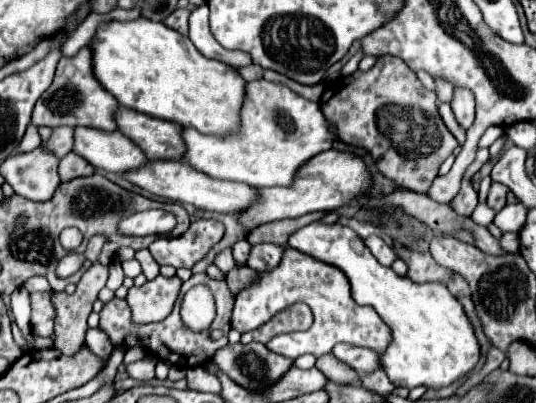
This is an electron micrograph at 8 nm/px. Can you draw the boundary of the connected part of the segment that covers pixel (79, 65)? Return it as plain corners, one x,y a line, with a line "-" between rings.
83,47
73,57
61,57
51,87
41,95
41,99
37,101
37,105
33,109
31,123
37,127
41,127
41,125
47,125
47,127
83,125
83,127
113,131
113,129
117,129
117,125
113,121
117,107
119,107
117,99
111,93
107,93
101,87
101,83
93,77
91,51
87,47

